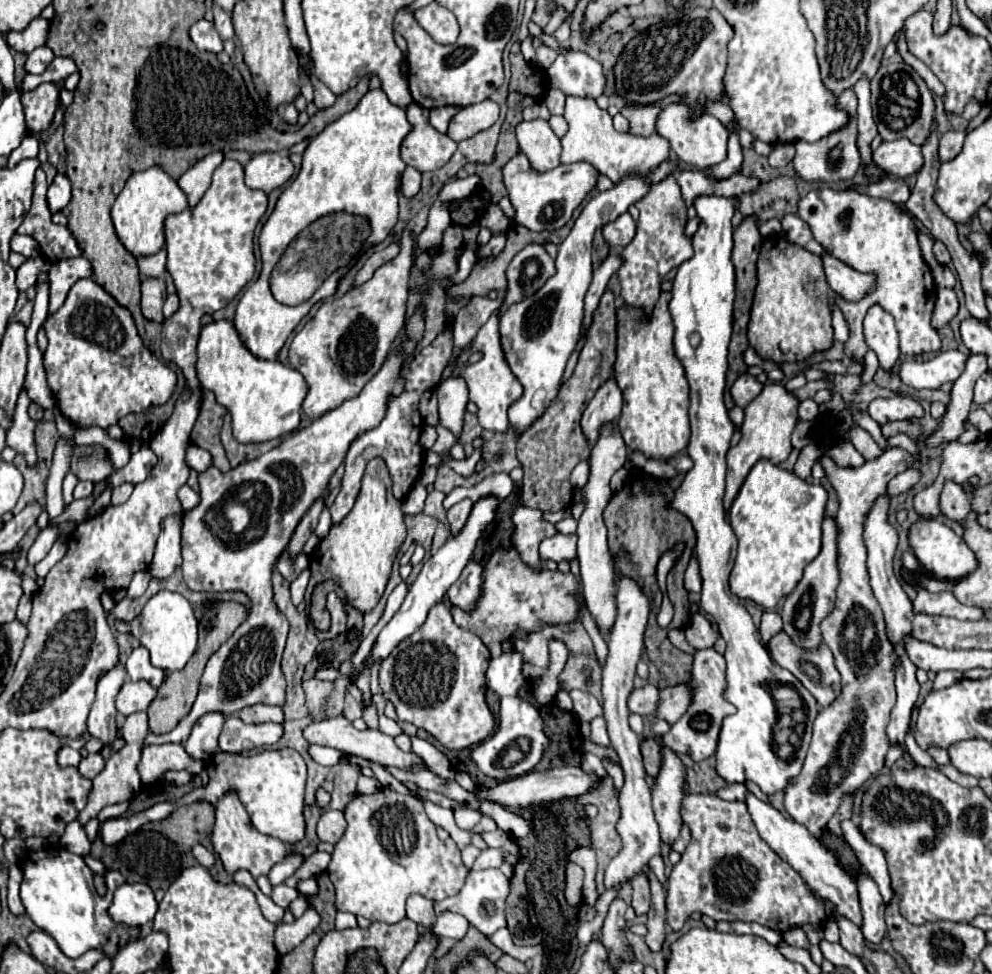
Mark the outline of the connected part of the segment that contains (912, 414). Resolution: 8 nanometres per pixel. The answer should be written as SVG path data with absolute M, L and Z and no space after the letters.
M892 395L892 397L880 397L870 401L868 413L876 423L884 425L888 421L920 419L924 415L924 409L918 401L914 401L908 395Z

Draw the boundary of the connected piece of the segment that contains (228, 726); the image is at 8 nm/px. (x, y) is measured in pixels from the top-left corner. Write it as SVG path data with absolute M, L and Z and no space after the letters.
M236 715L228 717L220 733L220 751L226 753L244 753L256 747L272 745L282 737L282 725L260 723L246 725Z

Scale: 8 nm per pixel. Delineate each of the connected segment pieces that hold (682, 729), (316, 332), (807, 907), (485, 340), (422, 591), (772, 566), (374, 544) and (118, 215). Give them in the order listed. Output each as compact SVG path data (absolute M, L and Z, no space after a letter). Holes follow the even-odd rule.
M712 647L696 651L690 685L694 691L692 705L664 735L664 743L676 753L686 753L694 761L702 761L702 759L708 759L710 755L714 755L714 751L716 751L722 719L726 715L734 713L734 707L724 699L724 691L726 691L726 661L724 661L724 657L720 653L716 653Z
M404 229L400 253L394 261L376 269L370 281L354 287L344 297L322 303L318 313L296 333L290 345L288 363L298 369L308 383L308 393L302 405L308 417L318 419L342 405L342 401L356 397L384 365L392 341L404 327L414 247L416 235L410 229Z
M686 795L684 801L682 801L682 819L684 823L690 827L692 831L692 839L690 839L690 847L686 847L686 851L682 853L682 859L672 867L672 873L668 877L668 897L666 897L666 909L668 909L668 915L666 915L666 923L672 927L672 929L680 929L684 925L684 921L690 917L690 913L700 912L714 919L715 921L754 921L754 923L760 923L760 925L766 925L778 933L784 933L792 927L802 927L806 923L810 925L816 925L816 927L822 927L824 925L824 905L822 901L810 891L810 887L804 883L804 879L786 863L782 861L768 845L766 841L762 841L762 837L758 837L758 831L754 829L754 821L750 821L750 813L746 809L746 803L744 801L724 801L716 795Z
M492 315L476 333L474 341L470 345L466 345L460 355L454 359L452 363L452 377L462 377L468 385L470 391L470 401L476 403L478 407L478 421L484 429L496 431L496 433L504 433L508 431L508 407L522 395L522 385L520 381L514 377L514 373L510 371L502 347L500 347L500 333L498 329L498 315ZM470 353L482 353L482 359L476 363L468 363Z
M494 495L480 497L480 499L474 503L472 513L470 513L466 525L460 529L460 533L458 533L458 535L452 535L452 537L438 549L438 553L434 553L434 555L424 563L420 575L416 577L416 581L414 581L412 587L408 589L408 595L406 595L402 607L400 607L398 613L392 617L392 621L380 631L380 635L378 635L378 639L376 639L376 645L374 645L374 649L370 651L372 661L380 661L380 659L388 657L388 655L392 653L392 649L394 649L402 639L410 637L410 635L424 623L424 619L426 619L426 615L428 615L428 609L444 599L448 587L460 577L464 565L470 561L472 551L474 551L474 547L476 547L476 541L480 539L480 535L482 535L482 531L486 529L486 525L494 519L498 505L500 505L500 499L494 497Z
M760 459L746 475L730 507L730 525L738 537L738 555L730 573L732 593L740 599L752 599L764 609L774 609L798 585L804 567L820 553L826 501L828 493L820 483L802 481L794 473Z
M380 457L368 461L354 509L350 509L350 513L338 525L332 525L330 533L310 555L310 585L334 579L344 589L350 605L362 613L370 611L380 601L396 559L396 551L406 539L404 518L402 501L392 495L392 479L386 463Z
M160 167L132 173L132 177L126 181L124 189L120 191L112 207L112 221L116 227L116 235L134 257L154 255L164 247L162 225L164 225L166 215L176 213L178 209L186 209L186 207L188 207L188 199L184 191Z

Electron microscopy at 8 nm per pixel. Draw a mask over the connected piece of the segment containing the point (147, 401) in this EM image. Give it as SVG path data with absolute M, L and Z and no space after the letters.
M90 277L78 279L64 305L44 323L46 337L48 337L48 349L44 353L44 367L48 385L60 405L60 411L64 417L76 425L98 425L106 429L108 425L114 425L120 417L128 413L142 413L148 407L164 405L172 393L176 391L176 373L160 363L142 343L138 337L134 319L128 309L120 307L98 283L94 283Z

